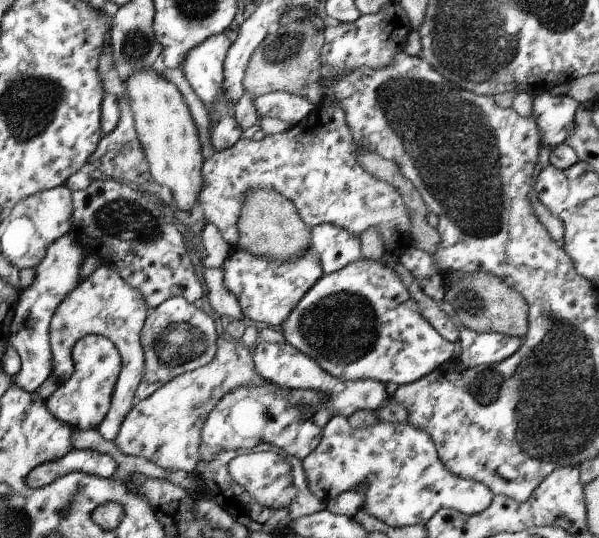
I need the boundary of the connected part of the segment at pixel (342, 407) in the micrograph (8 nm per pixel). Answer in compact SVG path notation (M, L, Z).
M347 380L344 391L316 409L311 420L324 430L335 418L340 418L340 415L348 418L354 411L369 407L375 411L388 401L388 397L386 385L382 381Z

